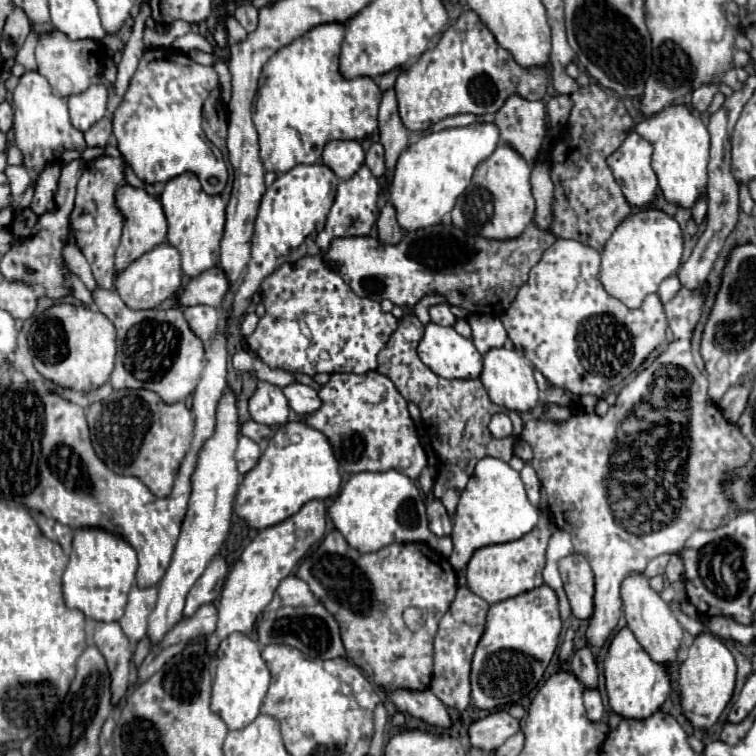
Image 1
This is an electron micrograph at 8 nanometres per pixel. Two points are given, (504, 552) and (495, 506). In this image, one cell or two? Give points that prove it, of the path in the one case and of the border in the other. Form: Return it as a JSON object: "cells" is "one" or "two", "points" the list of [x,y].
{"cells":"two","points":[[465,570],[469,559],[471,559],[477,549],[487,545],[508,543],[509,541],[520,539],[537,526],[541,513]]}

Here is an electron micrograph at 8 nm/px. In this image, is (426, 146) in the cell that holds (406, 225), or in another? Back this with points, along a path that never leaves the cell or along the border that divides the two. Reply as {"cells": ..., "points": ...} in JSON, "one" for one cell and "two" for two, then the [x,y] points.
{"cells":"one","points":[[419,196]]}

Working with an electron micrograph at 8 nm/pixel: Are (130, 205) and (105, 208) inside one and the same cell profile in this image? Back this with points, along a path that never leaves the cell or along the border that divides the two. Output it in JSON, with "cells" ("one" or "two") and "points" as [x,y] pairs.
{"cells":"two","points":[[116,274],[114,268],[115,253],[120,245],[122,230],[126,221],[122,211],[117,207],[116,194],[121,187],[128,184]]}

